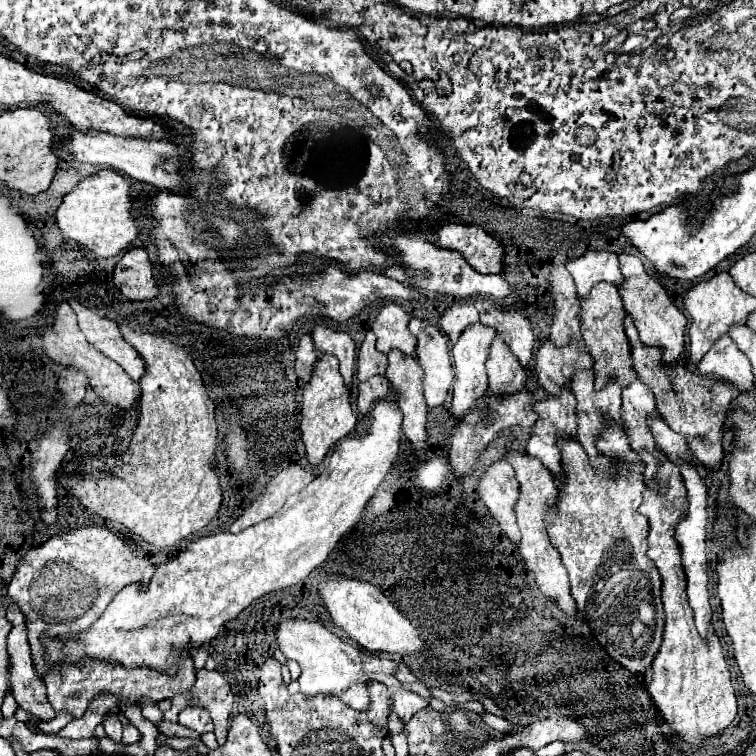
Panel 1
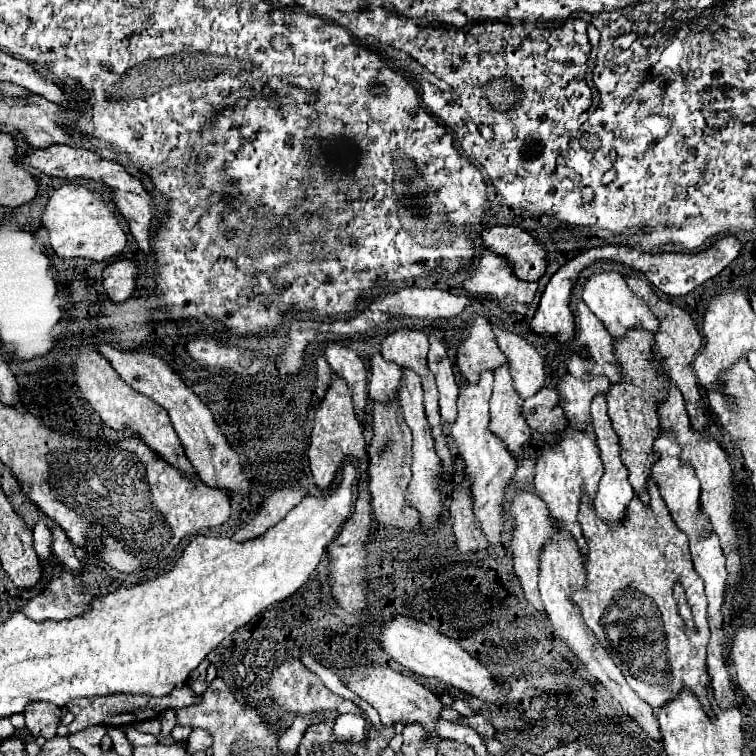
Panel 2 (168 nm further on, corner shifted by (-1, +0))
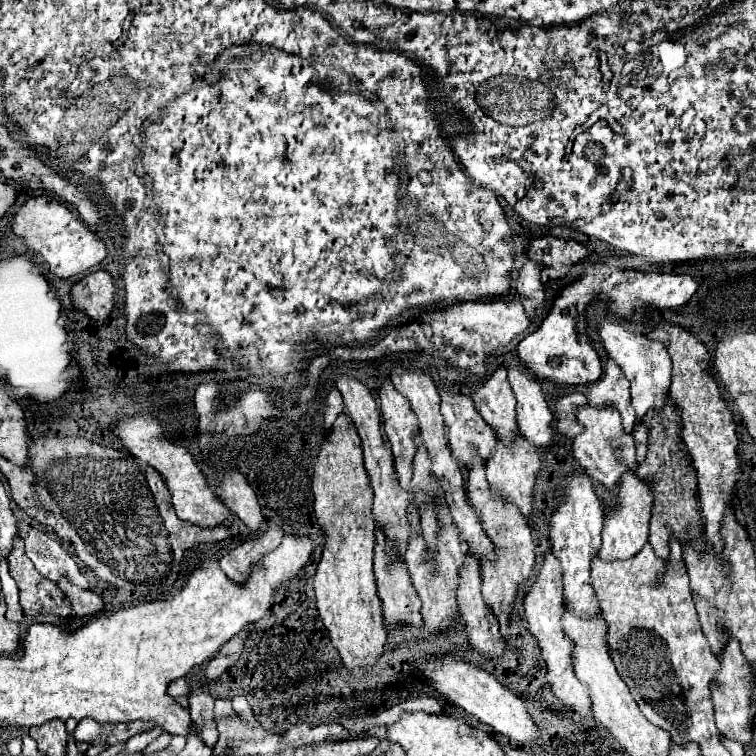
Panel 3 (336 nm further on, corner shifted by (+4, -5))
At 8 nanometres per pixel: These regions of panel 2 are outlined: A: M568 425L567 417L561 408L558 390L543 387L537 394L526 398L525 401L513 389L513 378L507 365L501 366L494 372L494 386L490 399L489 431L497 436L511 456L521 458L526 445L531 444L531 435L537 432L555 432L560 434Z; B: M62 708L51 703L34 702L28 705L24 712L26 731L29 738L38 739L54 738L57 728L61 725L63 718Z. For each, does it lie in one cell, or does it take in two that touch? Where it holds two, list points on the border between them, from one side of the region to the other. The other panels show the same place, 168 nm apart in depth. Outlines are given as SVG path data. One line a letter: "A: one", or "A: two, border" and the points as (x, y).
A: two, border (524, 401), (522, 406), (523, 417), (534, 432)
B: one

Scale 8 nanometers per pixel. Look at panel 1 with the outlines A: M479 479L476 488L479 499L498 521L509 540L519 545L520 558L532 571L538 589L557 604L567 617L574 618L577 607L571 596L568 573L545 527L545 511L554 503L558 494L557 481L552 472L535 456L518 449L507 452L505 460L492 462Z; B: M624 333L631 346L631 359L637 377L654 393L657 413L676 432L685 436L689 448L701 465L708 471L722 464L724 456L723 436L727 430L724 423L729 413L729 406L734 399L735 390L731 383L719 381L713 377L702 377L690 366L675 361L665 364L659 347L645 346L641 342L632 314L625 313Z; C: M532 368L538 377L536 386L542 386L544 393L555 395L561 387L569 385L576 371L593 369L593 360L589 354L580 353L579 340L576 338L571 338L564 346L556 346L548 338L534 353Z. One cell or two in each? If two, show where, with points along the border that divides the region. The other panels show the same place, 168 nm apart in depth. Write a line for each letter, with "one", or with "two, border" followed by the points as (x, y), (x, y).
A: two, border (505, 461), (511, 465), (518, 482), (518, 495), (513, 507), (520, 532), (519, 544)
B: one
C: one

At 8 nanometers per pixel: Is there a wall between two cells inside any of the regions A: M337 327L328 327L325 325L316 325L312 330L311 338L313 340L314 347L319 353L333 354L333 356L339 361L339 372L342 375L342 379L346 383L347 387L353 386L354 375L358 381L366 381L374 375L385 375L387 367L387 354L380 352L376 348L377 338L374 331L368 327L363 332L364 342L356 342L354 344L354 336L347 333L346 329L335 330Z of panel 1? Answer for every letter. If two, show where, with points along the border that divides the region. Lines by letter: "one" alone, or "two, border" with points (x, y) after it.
A: two, border (358, 344), (354, 365), (355, 374)

